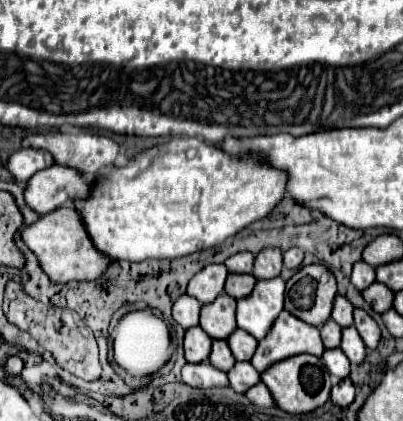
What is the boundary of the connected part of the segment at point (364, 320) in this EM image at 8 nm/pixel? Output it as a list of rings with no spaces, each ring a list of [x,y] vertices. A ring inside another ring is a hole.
[[[361,308],[353,310],[353,318],[355,318],[355,328],[361,334],[365,346],[371,348],[371,350],[375,350],[377,344],[379,344],[379,338],[381,338],[377,322],[365,310],[361,310]]]

